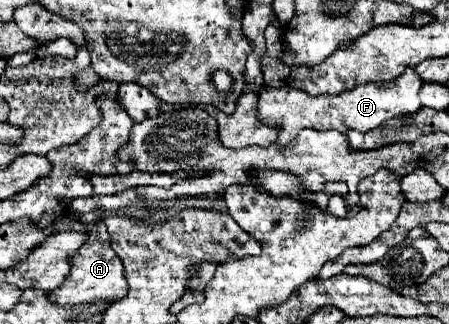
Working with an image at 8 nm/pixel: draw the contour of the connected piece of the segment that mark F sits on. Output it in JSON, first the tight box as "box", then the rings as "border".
{"box":[258,66,422,144],"border":[[[414,66],[402,74],[402,78],[396,78],[394,82],[368,82],[360,84],[354,90],[346,90],[338,96],[310,96],[304,90],[296,90],[290,86],[282,88],[262,88],[260,90],[260,100],[258,100],[258,118],[266,124],[280,126],[280,136],[278,144],[290,144],[300,130],[304,128],[314,128],[314,130],[358,130],[358,132],[370,132],[378,128],[382,122],[394,118],[394,116],[404,116],[420,110],[420,100],[418,100],[418,90],[422,86],[422,80],[418,74],[414,74]]]}

